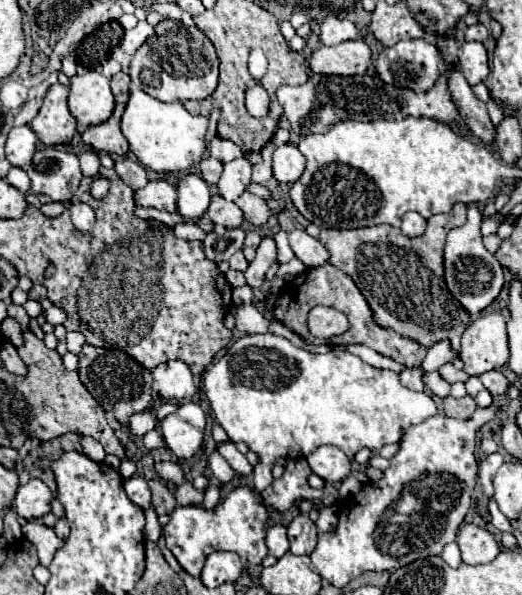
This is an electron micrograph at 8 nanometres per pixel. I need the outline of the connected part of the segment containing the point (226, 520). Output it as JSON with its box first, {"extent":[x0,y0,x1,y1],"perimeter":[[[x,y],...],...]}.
{"extent":[163,487,269,577],"perimeter":[[[235,487],[215,509],[205,509],[201,505],[179,505],[169,523],[163,527],[163,539],[167,549],[175,555],[179,565],[193,577],[199,577],[203,561],[215,551],[233,551],[249,565],[259,565],[267,551],[265,533],[269,527],[269,509],[263,499],[249,487]]]}

